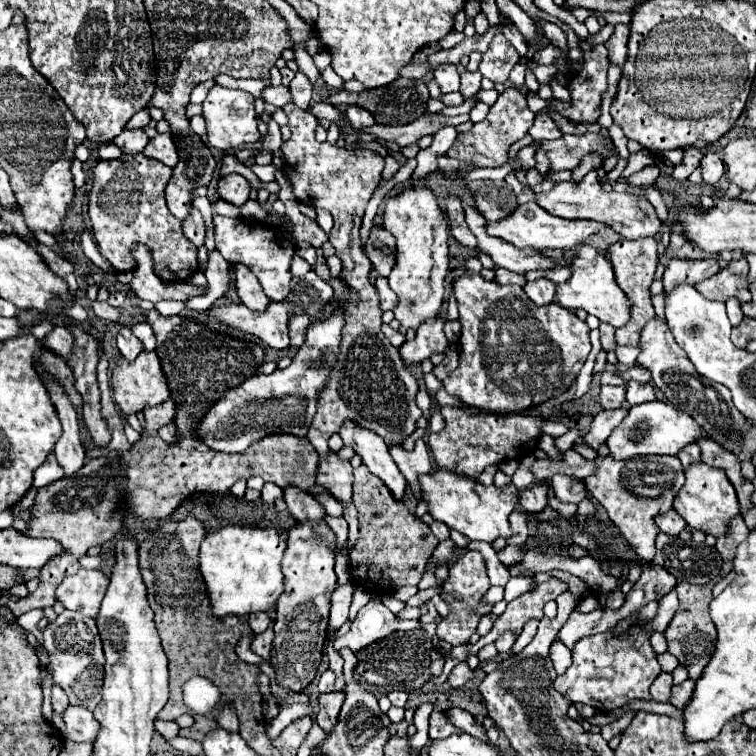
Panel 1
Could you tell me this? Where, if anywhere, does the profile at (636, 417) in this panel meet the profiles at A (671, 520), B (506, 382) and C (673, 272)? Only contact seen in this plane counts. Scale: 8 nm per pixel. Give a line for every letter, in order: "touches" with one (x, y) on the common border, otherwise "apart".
A: apart
B: apart
C: apart

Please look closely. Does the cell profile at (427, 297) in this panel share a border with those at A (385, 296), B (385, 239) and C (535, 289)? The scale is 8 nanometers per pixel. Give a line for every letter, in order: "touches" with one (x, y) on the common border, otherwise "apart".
A: touches (393, 292)
B: touches (395, 245)
C: apart

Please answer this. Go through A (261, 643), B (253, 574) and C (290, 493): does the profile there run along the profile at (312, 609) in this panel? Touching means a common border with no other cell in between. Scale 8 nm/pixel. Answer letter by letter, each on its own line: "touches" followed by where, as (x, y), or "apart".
A: touches (271, 641)
B: touches (282, 572)
C: touches (308, 520)

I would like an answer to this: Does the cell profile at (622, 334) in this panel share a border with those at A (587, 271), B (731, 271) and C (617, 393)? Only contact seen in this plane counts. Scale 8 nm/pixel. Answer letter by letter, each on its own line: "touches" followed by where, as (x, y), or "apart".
A: touches (621, 290)
B: apart
C: apart

